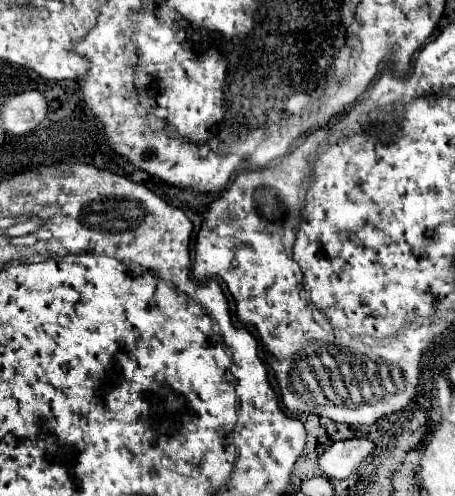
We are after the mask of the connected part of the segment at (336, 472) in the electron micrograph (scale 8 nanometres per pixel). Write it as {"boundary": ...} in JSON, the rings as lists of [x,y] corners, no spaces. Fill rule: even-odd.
{"boundary":[[[352,438],[334,442],[326,452],[318,458],[320,476],[330,480],[334,478],[348,478],[356,472],[360,462],[374,450],[374,442],[368,438]]]}

